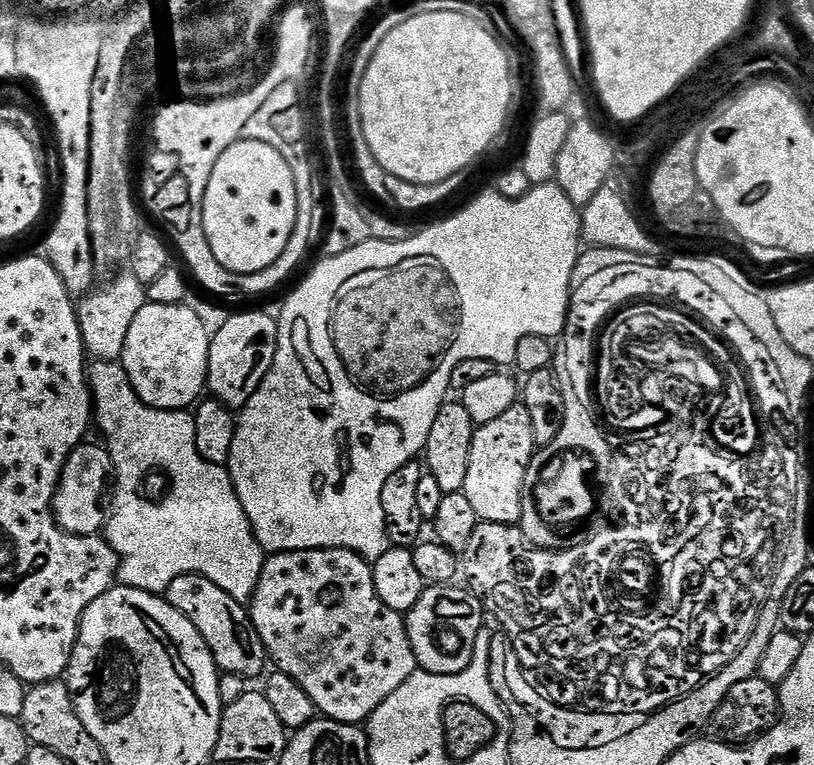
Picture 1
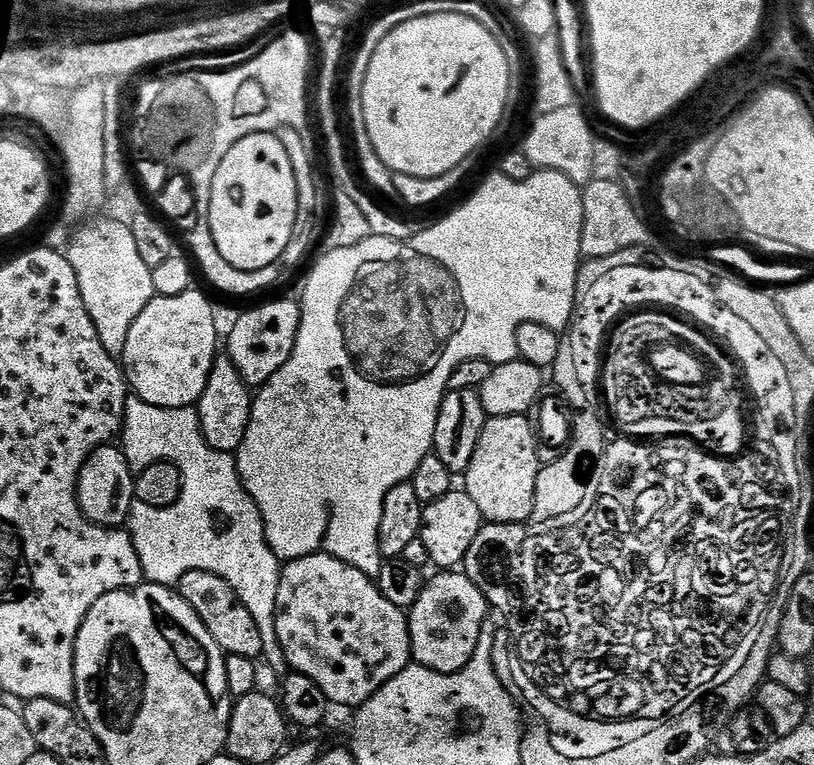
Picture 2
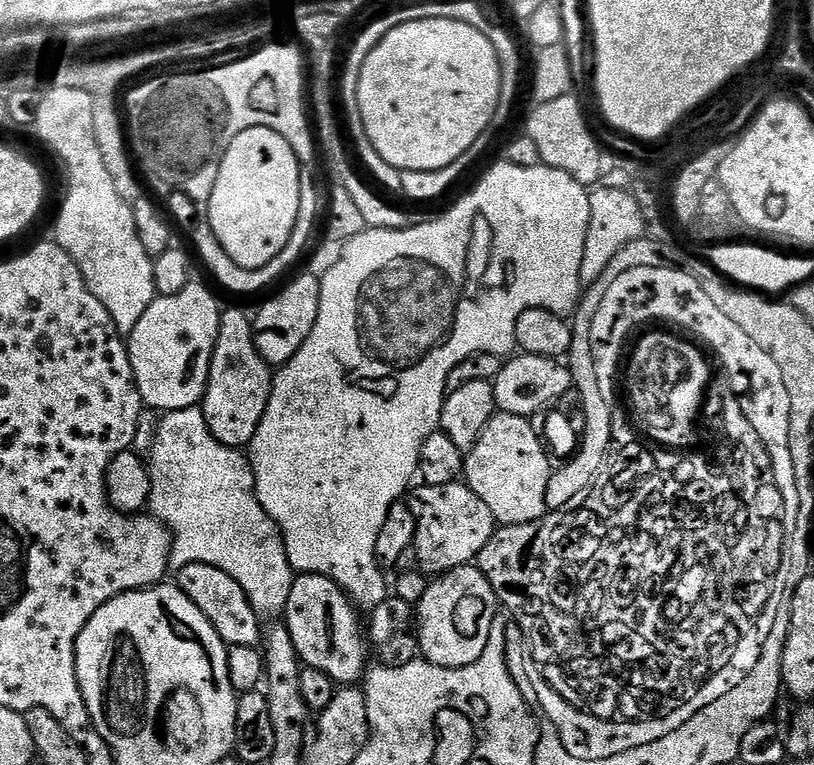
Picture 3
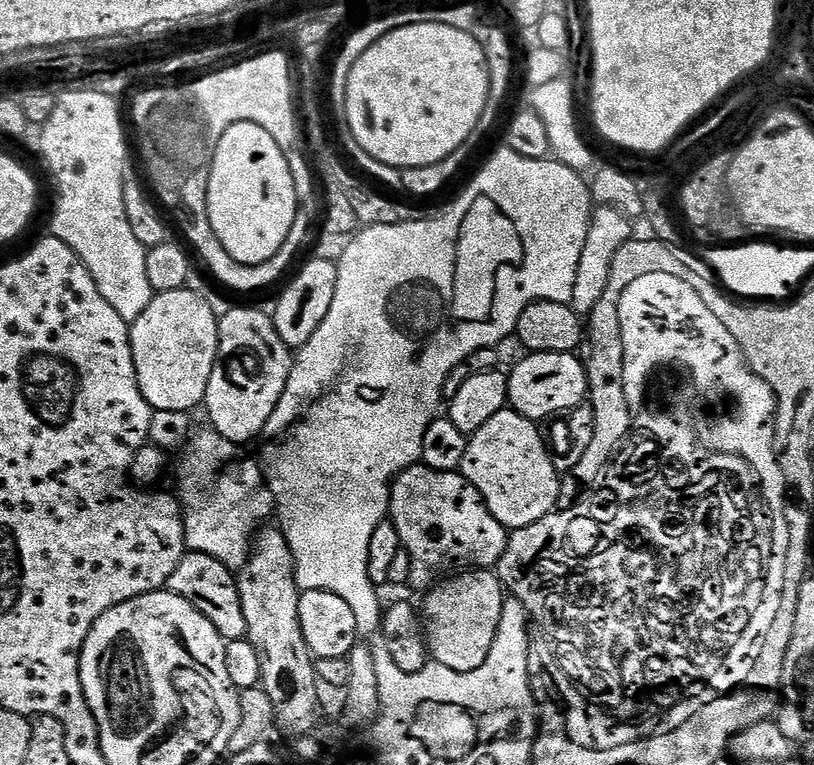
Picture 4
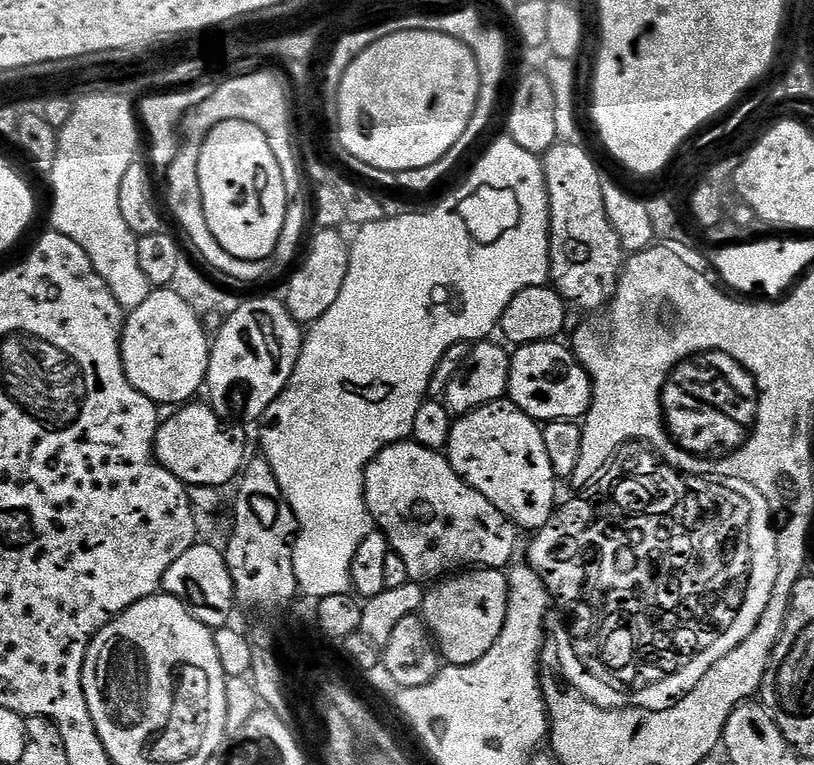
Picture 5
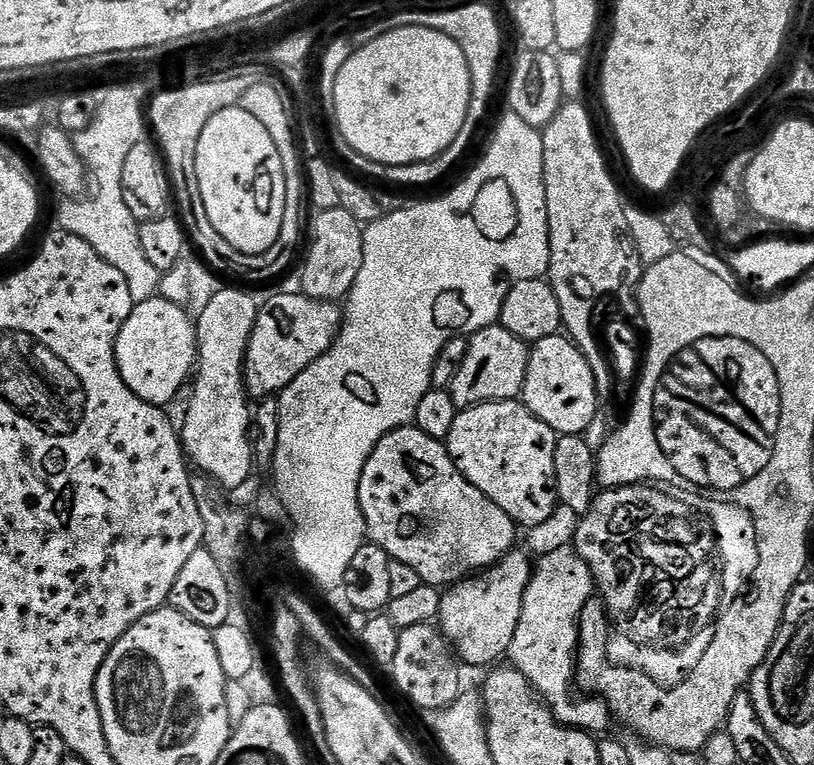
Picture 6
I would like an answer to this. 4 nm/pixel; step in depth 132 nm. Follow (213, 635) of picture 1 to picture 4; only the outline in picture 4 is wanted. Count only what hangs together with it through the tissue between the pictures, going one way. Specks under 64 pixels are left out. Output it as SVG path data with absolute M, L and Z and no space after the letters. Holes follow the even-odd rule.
M185 551L174 574L170 574L166 588L175 596L186 598L186 602L190 602L194 610L198 610L206 617L225 641L243 640L247 637L246 618L242 614L242 602L238 594L236 576L233 569L218 562L218 558L210 558L210 554L201 552Z

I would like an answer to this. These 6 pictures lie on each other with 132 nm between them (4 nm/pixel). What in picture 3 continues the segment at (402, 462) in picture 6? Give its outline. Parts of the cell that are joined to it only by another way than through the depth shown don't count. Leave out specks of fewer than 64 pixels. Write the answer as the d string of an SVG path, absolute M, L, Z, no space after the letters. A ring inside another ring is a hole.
M464 482L446 486L421 483L411 489L410 503L416 523L418 568L432 578L456 568L469 567L498 527L494 514L490 514L490 506L486 506L486 502Z

